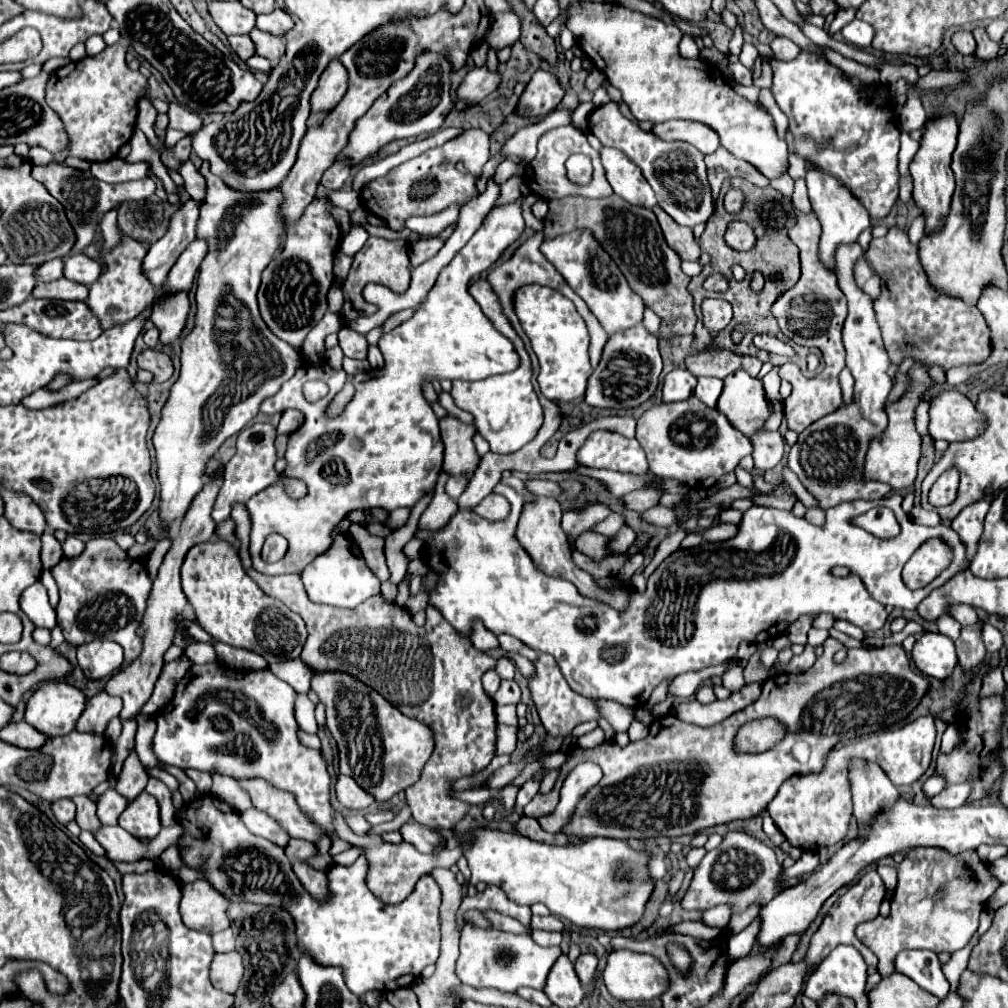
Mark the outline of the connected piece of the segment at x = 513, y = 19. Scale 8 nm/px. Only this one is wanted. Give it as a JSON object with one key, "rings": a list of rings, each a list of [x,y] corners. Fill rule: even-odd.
{"rings":[[[496,13],[488,29],[488,39],[496,49],[510,47],[520,37],[520,19],[514,13]]]}

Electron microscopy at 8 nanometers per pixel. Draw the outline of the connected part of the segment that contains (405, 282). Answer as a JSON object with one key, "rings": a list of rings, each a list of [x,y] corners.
{"rings":[[[370,237],[366,247],[354,257],[354,263],[350,267],[350,273],[342,285],[342,291],[344,291],[344,297],[346,301],[352,303],[352,309],[356,311],[364,311],[366,315],[370,313],[376,313],[378,307],[372,305],[372,303],[366,303],[366,299],[362,297],[362,289],[368,285],[368,283],[380,283],[384,287],[388,287],[390,291],[394,293],[404,293],[410,285],[410,259],[408,259],[408,241],[404,239],[394,239],[394,241],[388,241],[388,239],[380,239],[380,237]]]}

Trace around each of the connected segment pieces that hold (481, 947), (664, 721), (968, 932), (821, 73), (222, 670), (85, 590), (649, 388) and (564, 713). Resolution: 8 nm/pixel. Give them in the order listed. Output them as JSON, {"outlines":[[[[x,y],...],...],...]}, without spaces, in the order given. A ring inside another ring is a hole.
{"outlines":[[[[464,925],[456,975],[466,985],[494,987],[508,993],[514,993],[520,987],[544,989],[546,977],[558,957],[560,947],[540,947],[532,941],[530,933],[504,933],[498,929],[472,929],[470,925]]],[[[834,637],[826,639],[822,657],[816,659],[814,667],[800,675],[788,675],[778,673],[764,681],[762,695],[744,707],[742,711],[730,715],[722,723],[716,723],[712,727],[698,727],[678,721],[674,715],[660,717],[652,721],[650,735],[642,741],[630,743],[628,747],[620,749],[616,743],[606,743],[590,751],[574,749],[574,757],[562,765],[564,773],[560,779],[564,779],[572,767],[576,767],[580,761],[590,759],[592,763],[600,765],[604,769],[602,781],[584,795],[580,801],[576,815],[572,823],[564,829],[568,835],[582,835],[582,837],[616,837],[616,839],[648,839],[648,837],[678,837],[678,835],[690,835],[704,831],[714,825],[730,823],[736,819],[752,819],[760,815],[768,803],[776,797],[780,785],[794,777],[794,775],[808,775],[808,773],[820,773],[826,765],[828,753],[844,741],[844,735],[858,735],[858,733],[878,733],[888,729],[890,725],[898,723],[900,719],[906,719],[922,701],[926,695],[930,683],[926,677],[914,673],[910,669],[906,651],[902,645],[896,647],[880,647],[880,649],[848,649],[848,657],[842,665],[836,665],[832,661],[832,655],[840,649],[840,641]],[[772,717],[780,723],[784,723],[784,739],[780,739],[774,747],[770,747],[766,753],[734,753],[734,735],[738,729],[754,719]]],[[[916,847],[904,855],[902,863],[892,865],[898,873],[898,887],[890,901],[890,915],[878,915],[856,927],[856,937],[880,959],[880,977],[896,971],[894,959],[904,949],[930,949],[934,953],[954,953],[962,949],[978,929],[980,911],[1000,885],[976,851],[964,851],[952,857],[942,849]]],[[[802,51],[794,61],[768,61],[774,71],[774,85],[772,95],[782,109],[782,113],[790,119],[790,131],[796,137],[796,151],[812,161],[818,169],[832,173],[846,189],[852,191],[854,197],[862,201],[862,205],[870,211],[872,219],[884,219],[892,205],[898,199],[898,151],[900,151],[900,129],[894,119],[892,103],[886,101],[882,95],[886,93],[884,87],[872,89],[858,89],[854,87],[838,67],[830,65],[822,57]],[[826,139],[832,143],[826,149],[818,149]]],[[[222,663],[194,665],[190,673],[176,685],[174,699],[162,713],[156,713],[156,735],[154,753],[160,761],[176,765],[180,769],[200,769],[200,771],[220,771],[234,779],[262,777],[282,791],[294,793],[302,813],[318,827],[326,831],[328,837],[336,835],[334,821],[322,821],[332,817],[334,809],[330,805],[330,773],[322,751],[308,749],[300,745],[296,737],[298,723],[294,719],[294,699],[296,691],[270,669],[258,671],[234,671]]],[[[98,537],[98,539],[88,541],[84,553],[80,553],[78,557],[64,557],[52,569],[52,577],[60,589],[60,603],[56,609],[58,625],[62,627],[64,639],[68,643],[72,643],[74,647],[80,647],[96,639],[108,639],[108,641],[116,641],[118,645],[122,645],[126,663],[132,663],[140,655],[142,639],[136,631],[142,623],[142,617],[146,611],[146,599],[152,589],[152,579],[148,577],[146,563],[142,559],[132,559],[124,549],[116,545],[114,539]]],[[[642,325],[612,335],[604,347],[602,359],[588,379],[584,401],[592,407],[632,409],[648,401],[658,389],[662,373],[662,357],[658,353],[658,337],[648,333]]],[[[538,653],[538,657],[532,661],[532,665],[534,665],[534,675],[528,677],[528,687],[530,687],[530,693],[532,693],[532,701],[536,705],[536,711],[540,715],[540,721],[542,721],[548,735],[568,737],[578,723],[600,719],[600,711],[598,711],[596,703],[570,689],[570,685],[566,683],[566,679],[560,673],[560,667],[558,667],[558,663],[554,661],[552,655]]]]}

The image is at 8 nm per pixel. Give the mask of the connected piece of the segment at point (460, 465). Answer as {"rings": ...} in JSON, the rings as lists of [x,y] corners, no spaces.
{"rings":[[[446,415],[444,419],[440,419],[440,431],[446,447],[444,471],[448,471],[450,475],[464,475],[470,479],[480,463],[480,457],[472,443],[472,435],[476,433],[476,429],[458,421],[452,415]]]}

